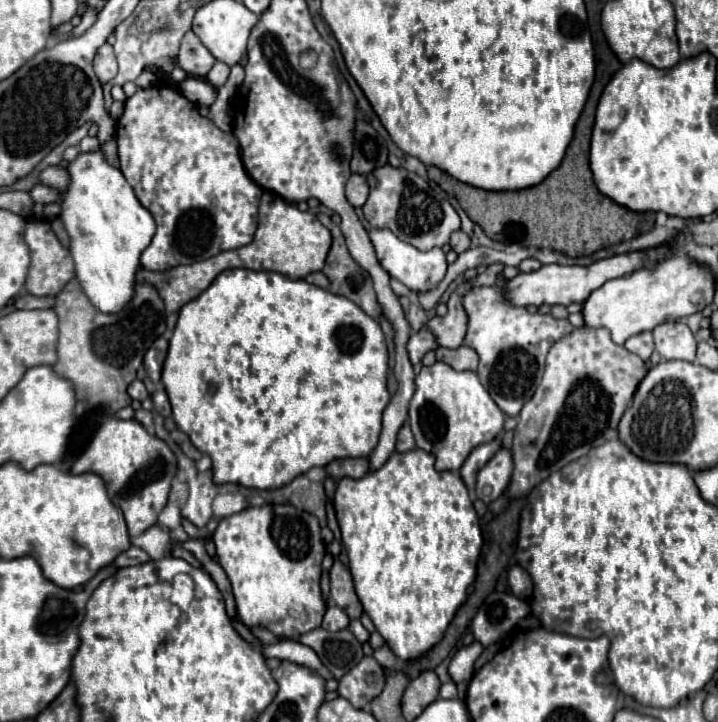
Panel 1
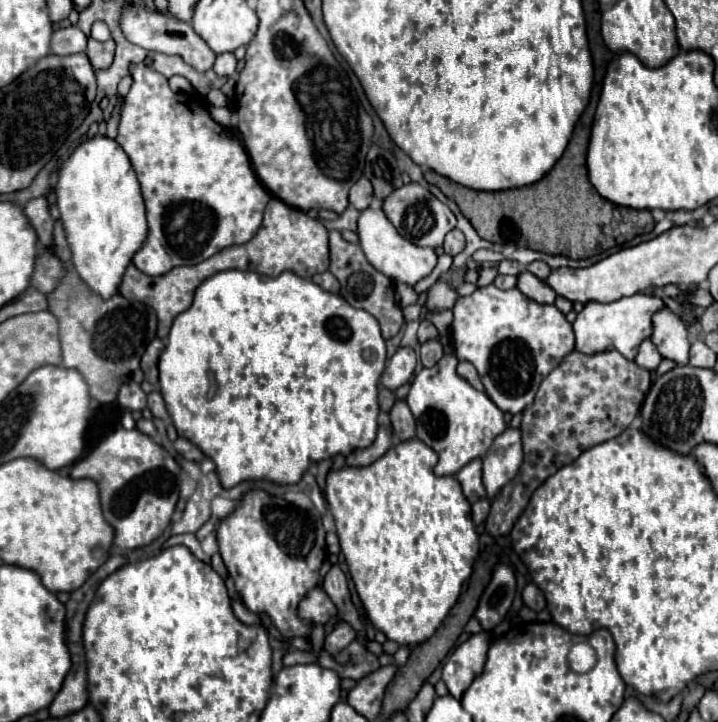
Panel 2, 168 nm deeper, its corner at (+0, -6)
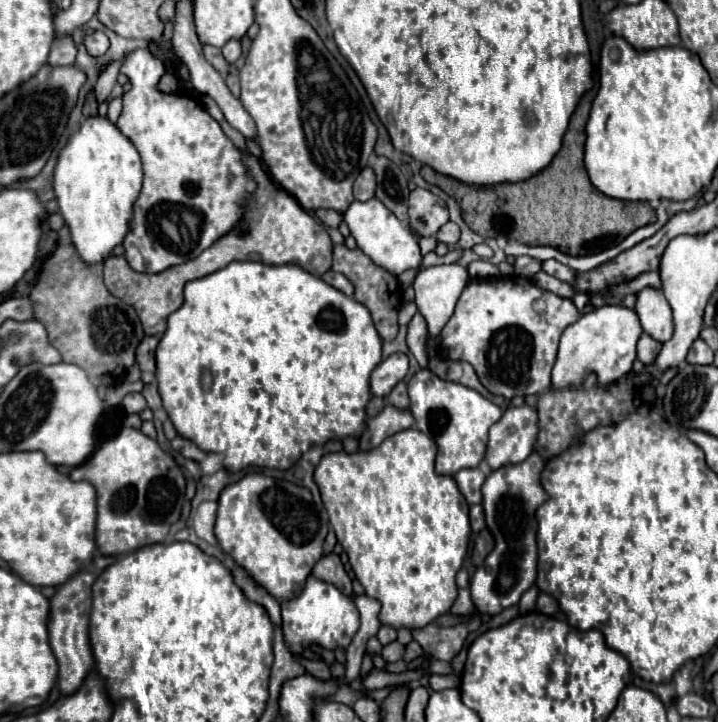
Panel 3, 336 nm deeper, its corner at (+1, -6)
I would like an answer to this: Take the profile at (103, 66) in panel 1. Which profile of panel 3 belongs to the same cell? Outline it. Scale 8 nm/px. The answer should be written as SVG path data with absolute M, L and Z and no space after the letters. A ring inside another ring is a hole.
M93 31L91 35L85 37L83 43L87 47L87 53L93 55L93 57L99 57L109 49L109 39L107 39L107 35L103 31Z

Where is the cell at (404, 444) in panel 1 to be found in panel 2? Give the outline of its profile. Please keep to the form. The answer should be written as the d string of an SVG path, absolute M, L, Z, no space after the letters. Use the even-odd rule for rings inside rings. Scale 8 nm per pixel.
M396 401L390 411L392 431L396 441L410 441L416 437L414 433L414 417L410 415L410 409L406 407L406 401Z

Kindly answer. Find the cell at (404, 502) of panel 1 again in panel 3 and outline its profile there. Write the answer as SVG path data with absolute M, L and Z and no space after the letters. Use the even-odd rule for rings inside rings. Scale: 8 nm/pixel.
M411 427L411 429L399 431L399 433L391 435L391 437L387 437L379 447L375 447L371 451L327 453L327 455L321 457L321 461L315 467L315 483L317 483L317 487L321 491L321 499L325 503L327 513L329 513L329 519L331 519L331 525L335 529L337 541L343 545L345 553L349 555L349 563L351 563L351 567L355 571L355 577L361 581L361 585L365 587L367 595L381 603L381 613L379 613L381 623L389 625L393 629L425 627L427 623L431 623L433 619L437 619L445 611L449 611L453 601L457 599L455 575L461 569L463 559L467 555L467 549L469 549L469 533L471 533L471 527L469 527L469 503L465 503L465 497L457 489L457 483L455 483L453 477L443 477L443 475L435 473L435 467L433 467L435 455L437 455L437 445L433 443L433 439L427 437L425 433L421 433L419 429Z

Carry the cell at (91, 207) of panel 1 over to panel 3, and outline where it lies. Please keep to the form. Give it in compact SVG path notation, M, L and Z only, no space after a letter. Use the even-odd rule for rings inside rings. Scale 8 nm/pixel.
M87 117L79 129L69 137L67 145L59 151L55 173L53 173L53 189L61 207L61 215L69 225L73 245L85 263L101 263L109 257L111 249L123 243L125 231L129 231L129 219L133 211L133 203L141 191L143 181L143 167L141 157L135 145L119 131L115 123L107 117Z

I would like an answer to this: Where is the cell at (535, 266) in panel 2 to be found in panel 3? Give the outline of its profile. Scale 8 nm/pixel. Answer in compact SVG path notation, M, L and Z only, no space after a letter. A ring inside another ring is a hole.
M555 259L545 261L543 263L543 271L549 273L549 275L553 275L553 277L557 277L557 279L561 279L561 281L567 281L567 283L573 283L577 279L577 275L579 275L579 271L567 267L567 265L563 265L563 263L555 261Z

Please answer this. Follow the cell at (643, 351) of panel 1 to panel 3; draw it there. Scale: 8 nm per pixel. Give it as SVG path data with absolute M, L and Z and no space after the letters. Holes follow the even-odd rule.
M643 333L641 339L639 339L639 343L637 343L637 359L643 365L649 365L659 355L659 351L661 351L661 343L655 341L653 337L649 337L647 333Z

